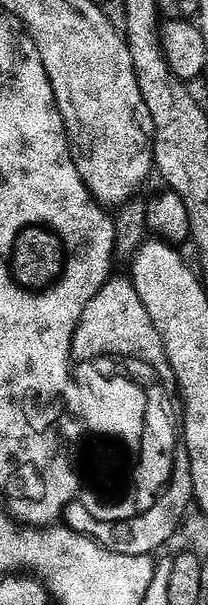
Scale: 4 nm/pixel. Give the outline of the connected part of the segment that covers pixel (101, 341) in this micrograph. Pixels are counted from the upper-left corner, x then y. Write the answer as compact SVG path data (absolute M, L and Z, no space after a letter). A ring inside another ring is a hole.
M109 279L95 298L86 306L80 325L72 339L71 355L83 362L93 362L108 352L129 353L133 358L140 354L140 328L136 325L138 301L127 279Z

